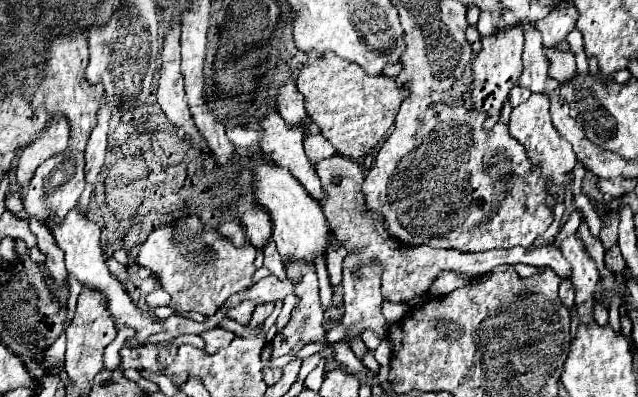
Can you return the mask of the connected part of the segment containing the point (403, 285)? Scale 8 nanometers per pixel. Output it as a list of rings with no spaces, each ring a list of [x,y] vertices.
[[[327,157],[317,163],[317,173],[321,177],[323,189],[327,197],[321,201],[325,217],[329,219],[329,227],[337,231],[337,239],[345,243],[347,251],[361,251],[365,261],[377,259],[385,271],[381,279],[383,297],[393,303],[407,303],[411,297],[427,293],[429,285],[441,271],[459,271],[465,275],[487,273],[497,265],[535,265],[535,267],[551,267],[561,279],[571,279],[571,263],[563,257],[555,243],[539,245],[539,247],[513,247],[513,249],[491,249],[483,253],[461,253],[461,251],[433,251],[431,247],[417,247],[417,251],[401,251],[385,231],[381,231],[381,219],[377,215],[365,215],[365,195],[361,195],[363,171],[361,167],[347,157]]]

